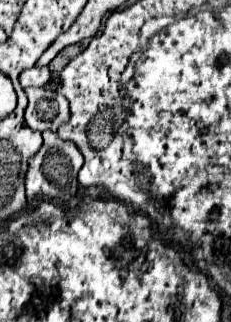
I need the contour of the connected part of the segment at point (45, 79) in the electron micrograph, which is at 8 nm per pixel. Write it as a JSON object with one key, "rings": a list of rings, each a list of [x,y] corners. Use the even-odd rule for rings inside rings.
{"rings":[[[31,67],[21,73],[21,87],[45,87],[49,83],[49,69],[47,67]]]}

